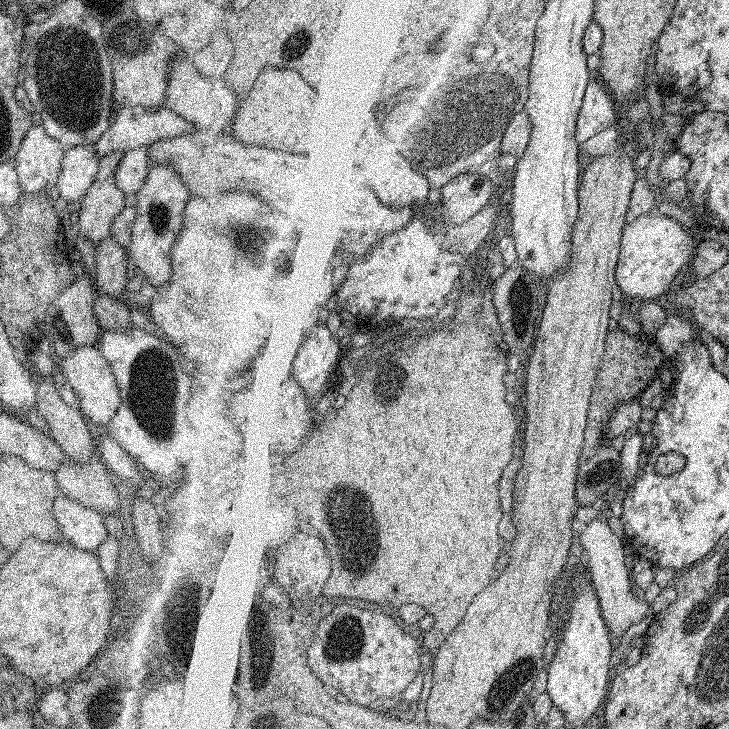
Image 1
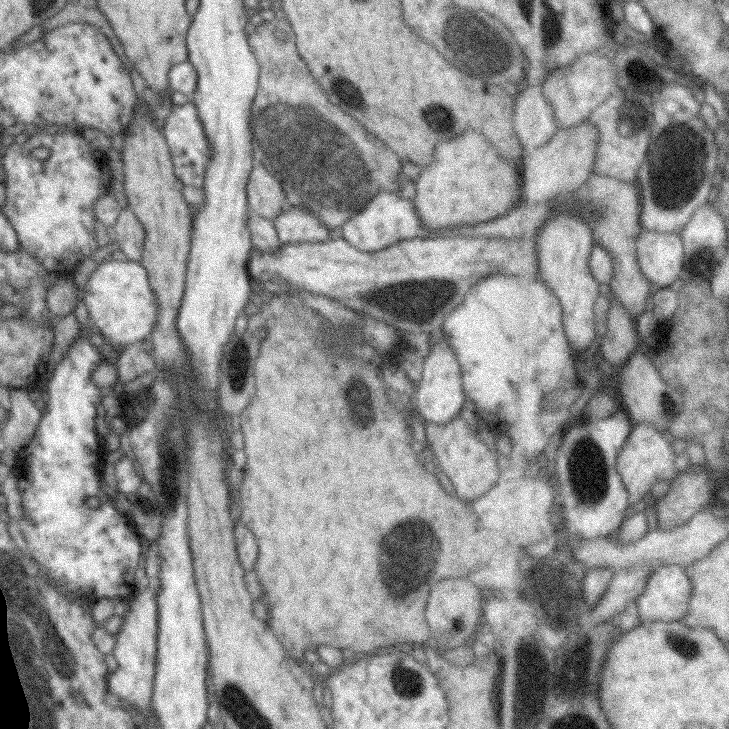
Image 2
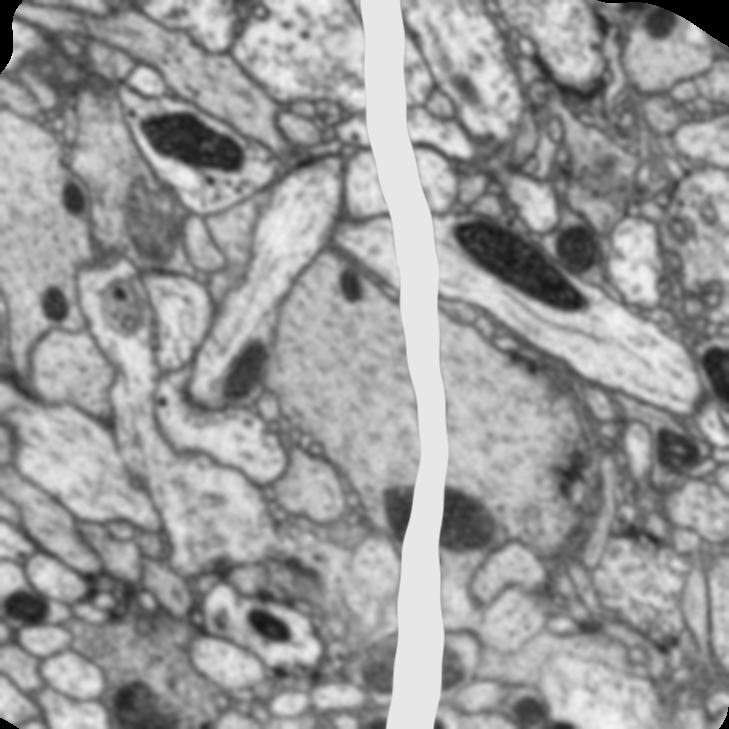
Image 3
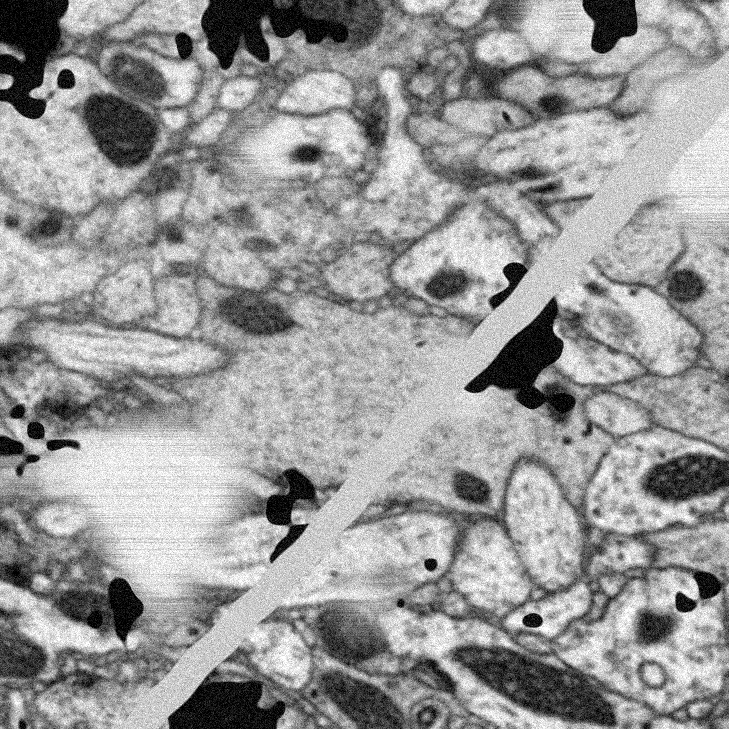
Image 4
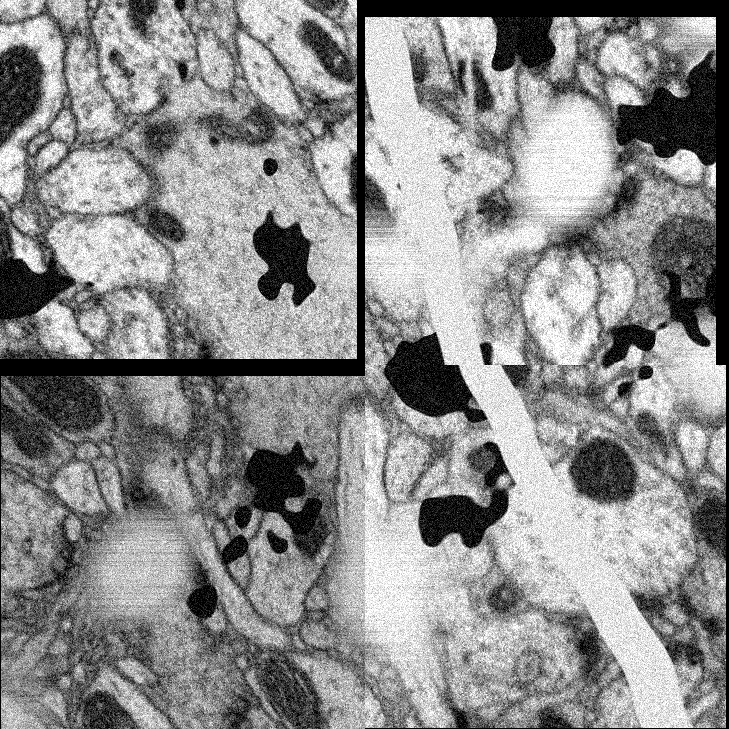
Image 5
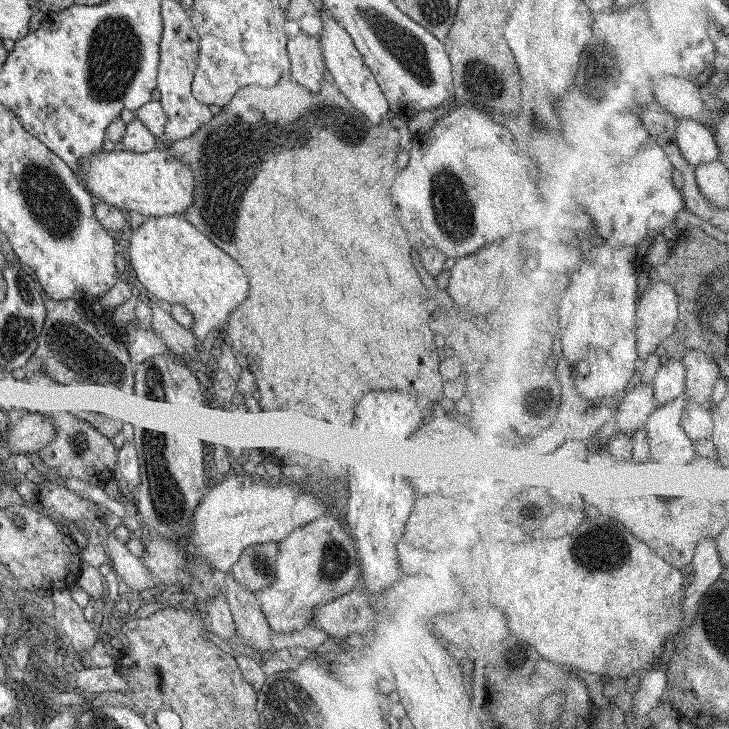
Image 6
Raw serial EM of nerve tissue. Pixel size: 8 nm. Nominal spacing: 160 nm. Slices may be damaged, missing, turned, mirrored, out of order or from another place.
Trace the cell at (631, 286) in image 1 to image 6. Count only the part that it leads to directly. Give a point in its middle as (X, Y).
(175, 262)

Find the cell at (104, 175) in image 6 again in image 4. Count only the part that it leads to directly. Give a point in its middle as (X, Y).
(545, 531)

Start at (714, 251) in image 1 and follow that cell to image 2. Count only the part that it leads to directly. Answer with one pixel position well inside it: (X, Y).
(63, 298)

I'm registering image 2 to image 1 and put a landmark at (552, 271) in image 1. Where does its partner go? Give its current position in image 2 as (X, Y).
(203, 313)

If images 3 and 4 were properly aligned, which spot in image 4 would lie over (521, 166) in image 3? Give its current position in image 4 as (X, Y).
(435, 658)

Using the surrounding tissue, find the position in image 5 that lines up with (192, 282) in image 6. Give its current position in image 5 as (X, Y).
(131, 277)

